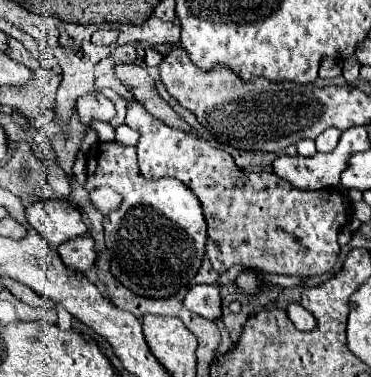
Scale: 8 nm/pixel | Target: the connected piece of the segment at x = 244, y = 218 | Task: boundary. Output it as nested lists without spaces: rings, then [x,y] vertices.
[[[137,99],[127,103],[127,117],[125,123],[131,129],[139,131],[137,155],[139,155],[139,169],[141,175],[147,179],[159,177],[175,177],[183,181],[203,203],[203,213],[207,221],[207,257],[217,273],[225,273],[231,265],[243,265],[247,269],[255,269],[261,273],[275,273],[275,275],[321,275],[327,273],[339,257],[339,243],[337,235],[347,225],[351,217],[351,209],[347,215],[347,203],[339,193],[339,187],[319,189],[319,191],[299,191],[291,183],[279,179],[273,173],[245,173],[241,171],[233,157],[209,145],[205,139],[189,135],[179,129],[171,129],[163,121],[155,119],[143,103]]]

